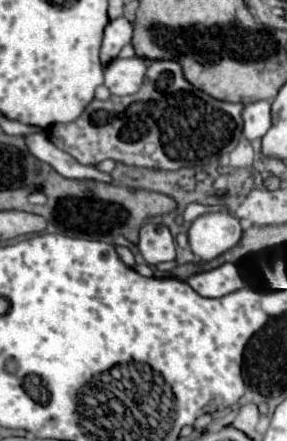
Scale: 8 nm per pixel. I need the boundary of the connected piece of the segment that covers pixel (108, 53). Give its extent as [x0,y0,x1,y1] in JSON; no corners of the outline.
[100,17,132,65]

